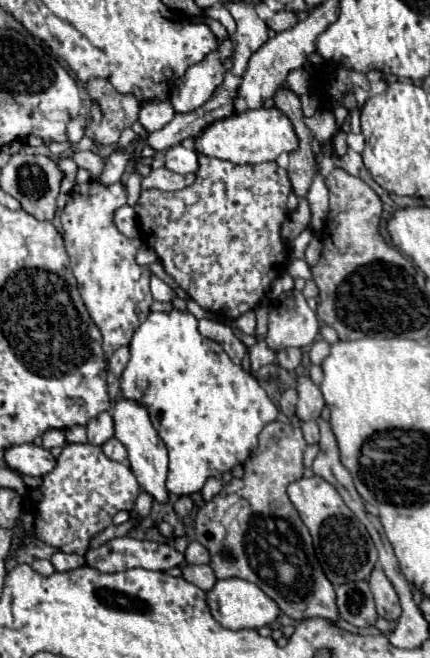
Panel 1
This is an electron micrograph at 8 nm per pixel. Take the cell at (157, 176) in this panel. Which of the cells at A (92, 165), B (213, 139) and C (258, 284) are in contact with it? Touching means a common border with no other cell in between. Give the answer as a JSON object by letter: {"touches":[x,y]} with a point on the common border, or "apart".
{"A":"apart","B":"apart","C":{"touches":[172,190]}}

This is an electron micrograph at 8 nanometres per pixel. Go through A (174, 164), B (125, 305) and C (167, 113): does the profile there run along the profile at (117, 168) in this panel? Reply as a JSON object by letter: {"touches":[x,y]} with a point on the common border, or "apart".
{"A":"apart","B":{"touches":[107,184]},"C":"apart"}

